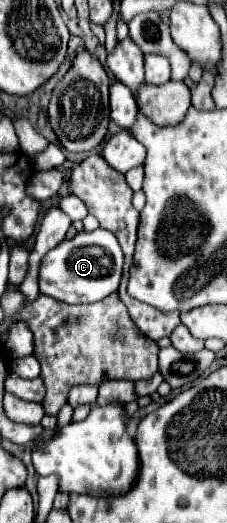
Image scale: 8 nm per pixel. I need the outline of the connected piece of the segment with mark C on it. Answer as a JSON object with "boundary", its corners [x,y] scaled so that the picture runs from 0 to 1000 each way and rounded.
{"boundary":[[[471,438],[339,446],[322,457],[233,472],[172,507],[172,556],[304,583],[374,583],[463,572],[524,553],[542,522],[542,480],[515,453]]]}

